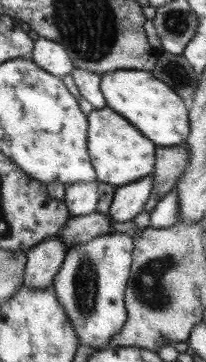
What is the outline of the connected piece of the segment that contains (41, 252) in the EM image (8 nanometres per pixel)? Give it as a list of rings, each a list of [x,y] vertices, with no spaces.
[[[56,236],[31,246],[25,253],[23,285],[37,289],[50,287],[53,276],[59,272],[66,251],[64,243]]]

